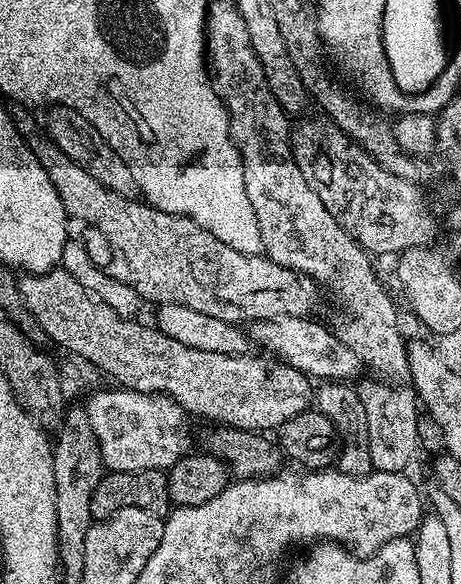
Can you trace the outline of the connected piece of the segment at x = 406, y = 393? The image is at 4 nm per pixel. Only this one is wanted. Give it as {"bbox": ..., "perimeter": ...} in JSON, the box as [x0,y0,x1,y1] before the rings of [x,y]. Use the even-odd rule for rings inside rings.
{"bbox":[358,381,418,473],"perimeter":[[[363,381],[359,382],[358,392],[362,407],[366,407],[366,435],[370,435],[372,468],[377,473],[404,473],[418,450],[418,398],[407,384]]]}

